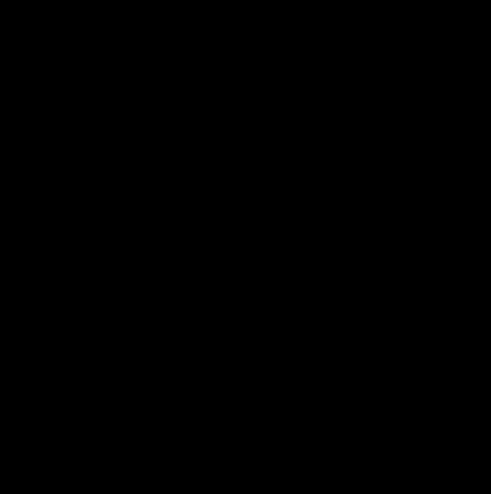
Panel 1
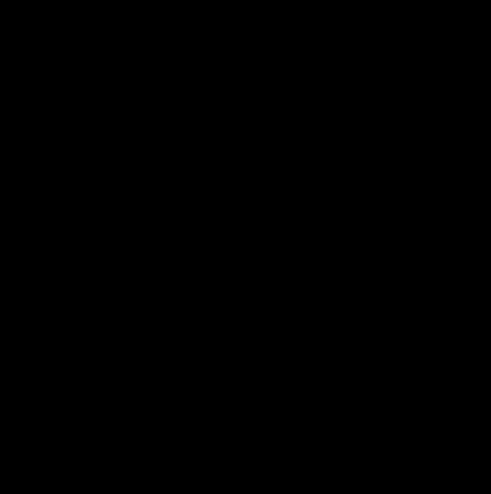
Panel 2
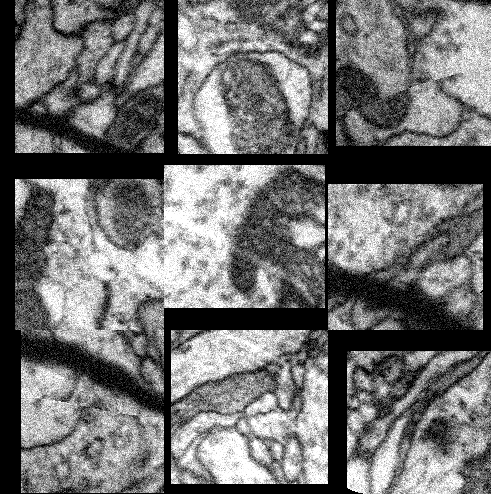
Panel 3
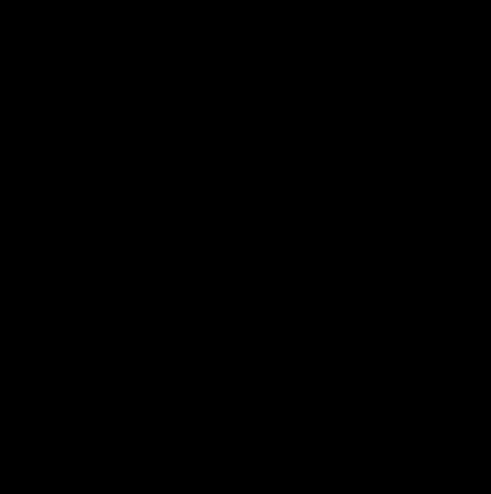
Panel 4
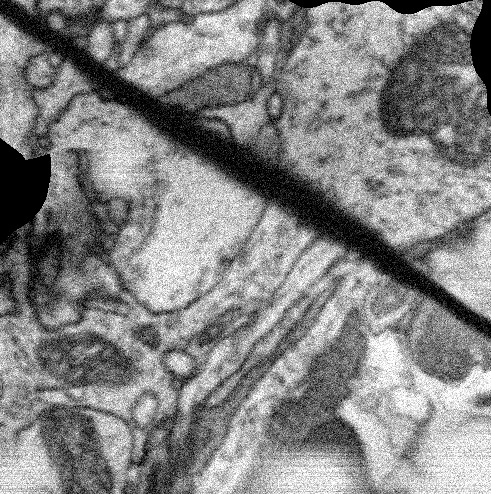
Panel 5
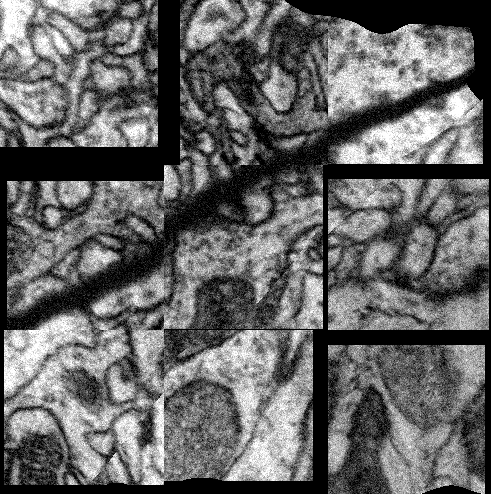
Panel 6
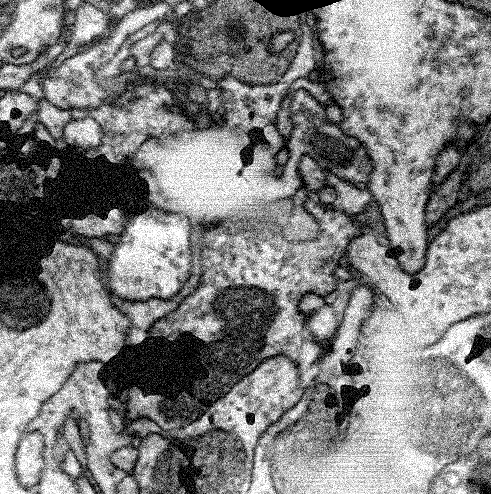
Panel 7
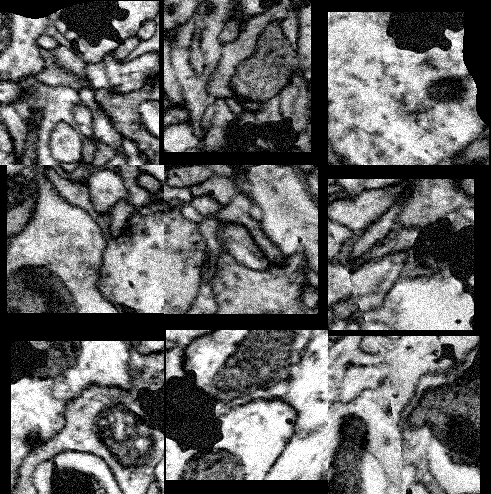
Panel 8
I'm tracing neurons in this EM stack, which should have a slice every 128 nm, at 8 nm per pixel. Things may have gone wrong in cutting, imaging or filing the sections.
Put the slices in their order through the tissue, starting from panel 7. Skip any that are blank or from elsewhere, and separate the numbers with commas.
7, 6, 8, 3, 5

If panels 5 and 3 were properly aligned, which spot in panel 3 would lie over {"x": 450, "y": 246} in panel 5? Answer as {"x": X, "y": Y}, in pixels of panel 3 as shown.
{"x": 411, "y": 281}

